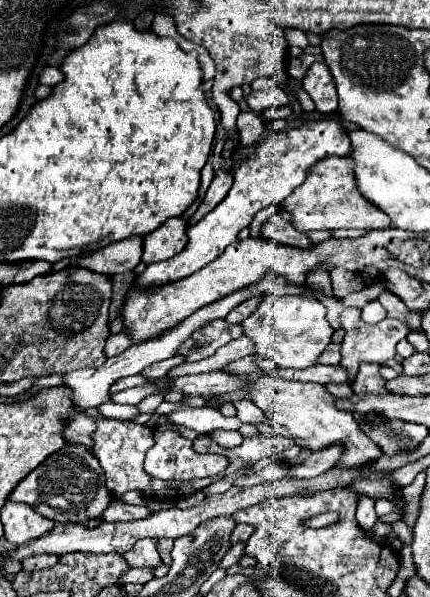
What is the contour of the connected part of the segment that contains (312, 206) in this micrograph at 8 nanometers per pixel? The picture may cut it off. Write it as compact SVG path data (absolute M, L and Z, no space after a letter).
M349 156L343 158L325 158L321 160L305 178L301 186L297 186L281 204L283 210L287 210L293 218L291 224L301 230L335 230L335 228L359 228L359 230L377 230L377 228L389 228L389 216L377 208L373 202L363 198L363 194L357 188L357 180L353 174L355 160Z

